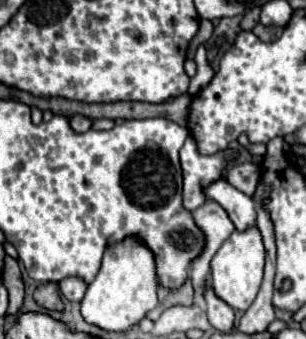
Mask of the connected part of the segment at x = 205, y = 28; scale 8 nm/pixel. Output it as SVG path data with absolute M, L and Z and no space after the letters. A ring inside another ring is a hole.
M202 19L200 21L200 29L198 29L198 33L194 35L194 39L190 41L190 45L188 45L188 55L194 55L196 53L196 47L198 45L202 45L204 41L208 41L208 37L212 35L212 23L208 21L208 19Z

